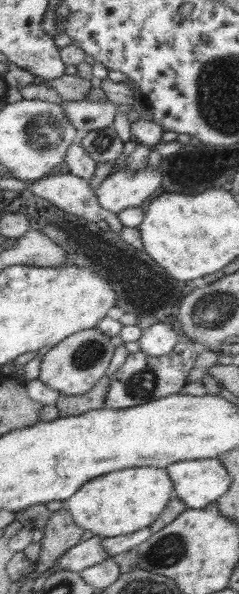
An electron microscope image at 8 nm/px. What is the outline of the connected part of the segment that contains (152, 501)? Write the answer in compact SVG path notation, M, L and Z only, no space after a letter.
M144 467L109 472L88 482L68 500L68 509L83 529L103 538L129 535L150 528L176 496L176 482L168 468Z

